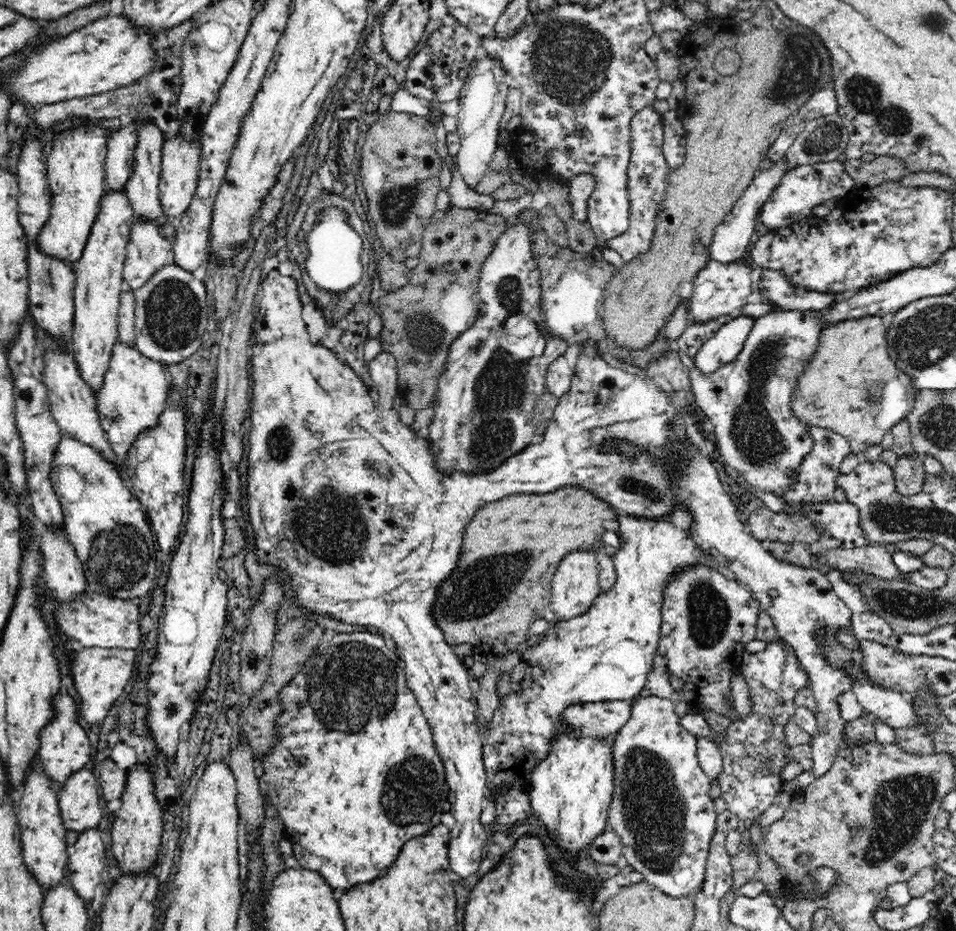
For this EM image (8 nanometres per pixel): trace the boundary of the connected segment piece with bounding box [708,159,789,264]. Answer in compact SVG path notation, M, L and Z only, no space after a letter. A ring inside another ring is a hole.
M783 159L778 160L766 171L758 171L752 181L748 184L748 188L744 190L741 197L734 203L732 210L725 216L725 219L718 224L713 234L712 242L709 244L710 259L724 264L738 260L746 260L748 248L750 247L750 236L754 234L756 222L759 219L759 212L762 205L768 200L771 192L779 184L782 178L789 170L783 168Z

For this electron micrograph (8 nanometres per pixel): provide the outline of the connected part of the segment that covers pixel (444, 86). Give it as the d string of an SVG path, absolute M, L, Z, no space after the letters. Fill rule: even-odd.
M442 25L435 30L424 44L424 50L415 54L407 69L406 90L420 100L438 105L460 99L463 83L472 62L481 54L479 37L466 25ZM438 86L438 92L432 90Z

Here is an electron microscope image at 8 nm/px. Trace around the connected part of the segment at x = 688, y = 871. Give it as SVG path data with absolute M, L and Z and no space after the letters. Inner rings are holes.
M642 695L633 704L628 722L612 738L615 792L609 807L607 825L620 835L622 855L643 874L643 880L668 895L693 897L706 872L717 814L710 789L714 785L699 763L697 736L678 723L676 707L669 698Z

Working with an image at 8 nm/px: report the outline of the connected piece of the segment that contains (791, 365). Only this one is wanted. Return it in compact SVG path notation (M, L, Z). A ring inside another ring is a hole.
M768 302L772 310L757 319L752 332L747 338L744 348L738 353L733 362L722 366L711 374L702 374L694 364L694 360L684 352L677 351L679 360L689 372L691 391L697 398L698 406L716 426L718 448L724 460L734 470L738 470L746 482L758 486L760 490L780 494L788 492L797 482L797 474L806 456L814 450L814 439L810 436L809 427L800 422L790 410L791 390L796 380L804 372L806 364L810 362L811 354L818 348L819 335L825 329L816 322L815 311L782 310L776 304Z

